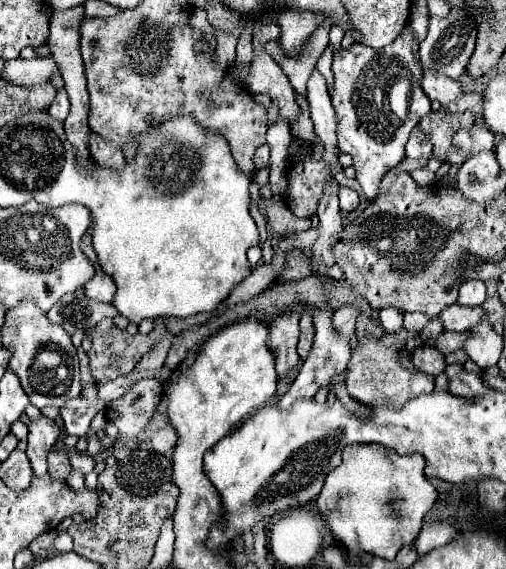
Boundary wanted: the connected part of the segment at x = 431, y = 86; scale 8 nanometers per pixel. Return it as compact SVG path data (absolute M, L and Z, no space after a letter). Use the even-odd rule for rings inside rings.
M428 69L422 71L422 89L430 97L430 101L440 101L442 107L448 107L456 97L462 95L462 85L440 73L430 73Z

